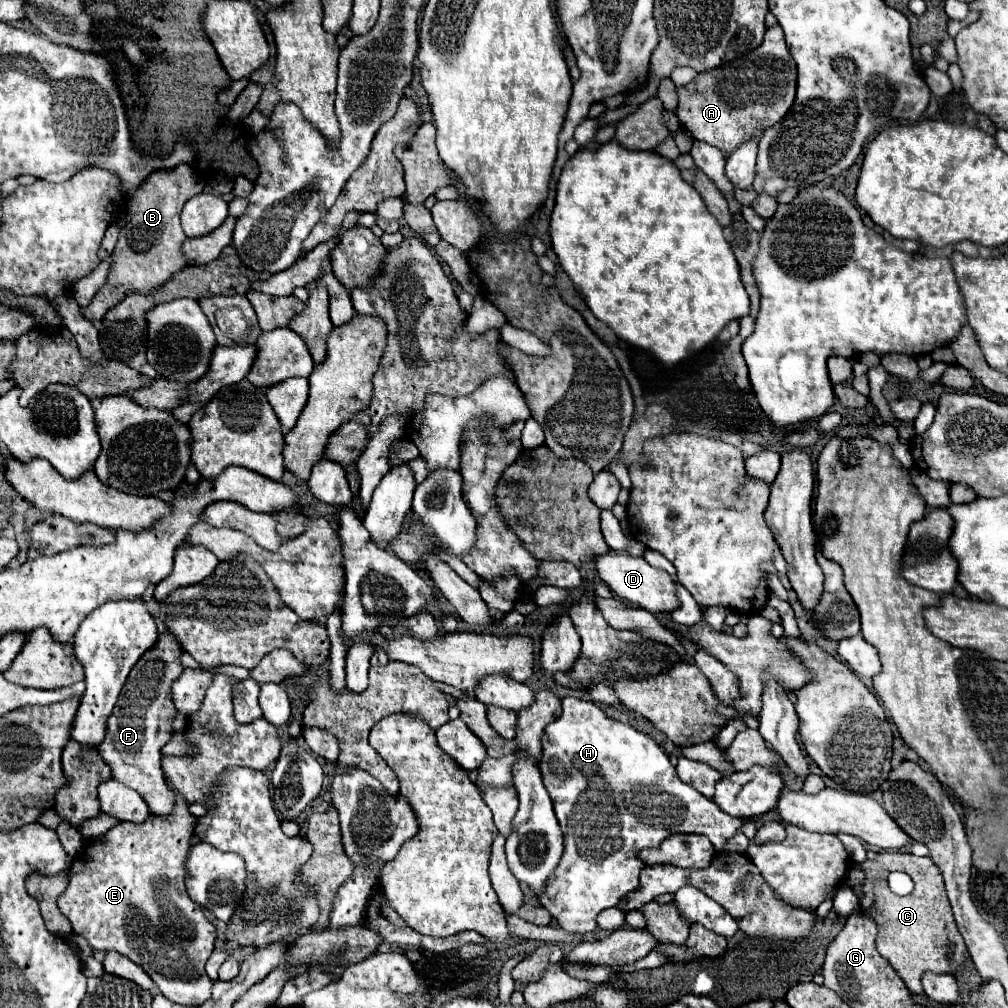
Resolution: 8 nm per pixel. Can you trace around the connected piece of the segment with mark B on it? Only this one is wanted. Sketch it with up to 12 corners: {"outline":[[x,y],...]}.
{"outline":[[188,164],[156,170],[130,200],[90,322],[184,268],[182,204],[204,190]]}

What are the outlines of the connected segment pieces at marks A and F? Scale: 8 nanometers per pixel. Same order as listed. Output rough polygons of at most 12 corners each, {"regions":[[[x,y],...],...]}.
{"regions":[[[776,24],[756,50],[676,92],[676,116],[728,158],[790,110]],[[160,634],[128,674],[98,752],[156,816],[174,794],[160,768],[184,672]]]}

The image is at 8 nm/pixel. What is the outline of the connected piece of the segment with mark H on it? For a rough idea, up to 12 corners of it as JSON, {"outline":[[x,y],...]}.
{"outline":[[566,696],[540,772],[566,846],[540,904],[570,934],[640,850],[746,824],[654,738]]}

